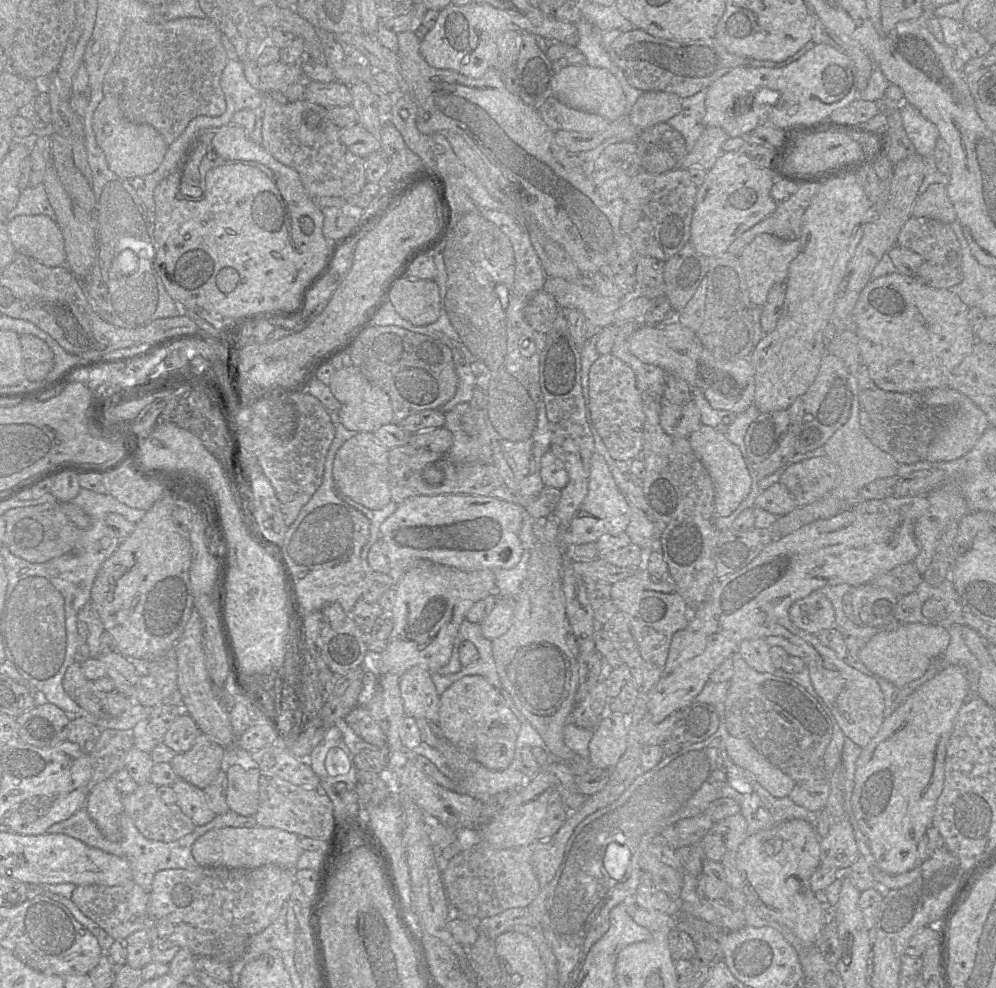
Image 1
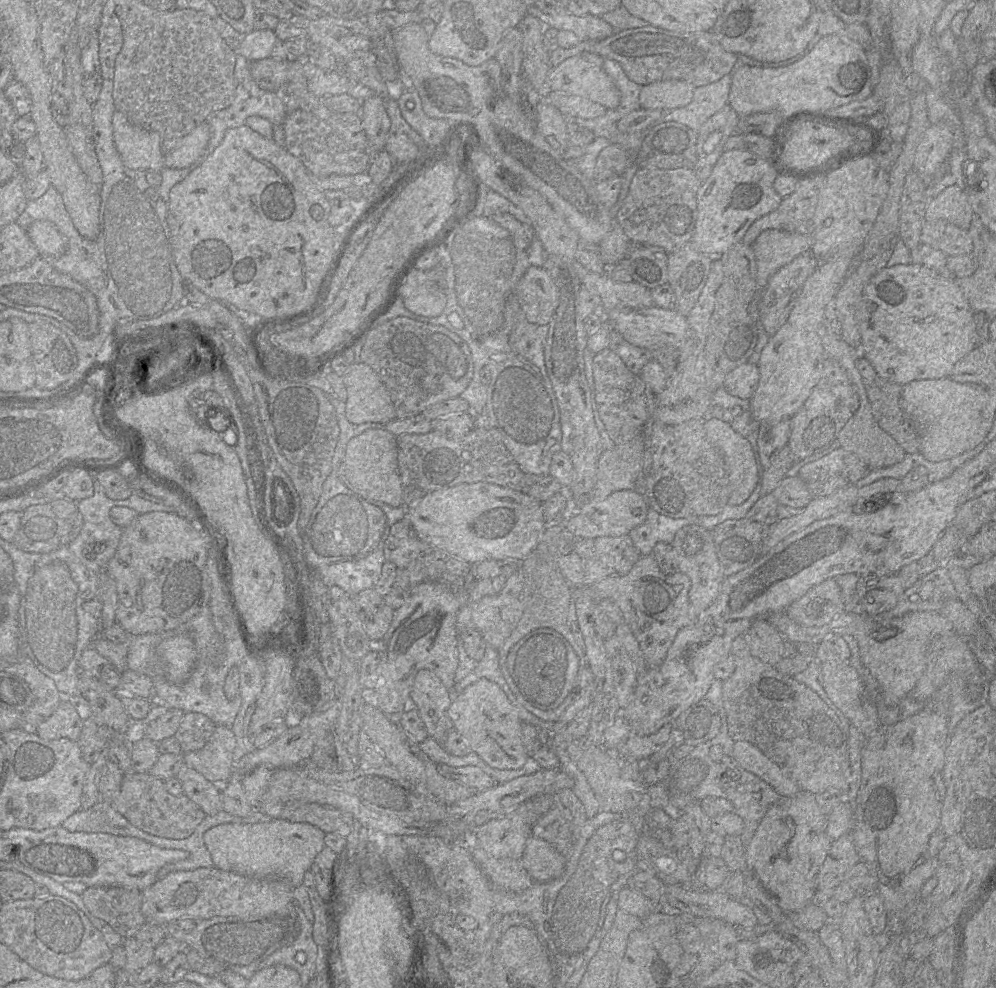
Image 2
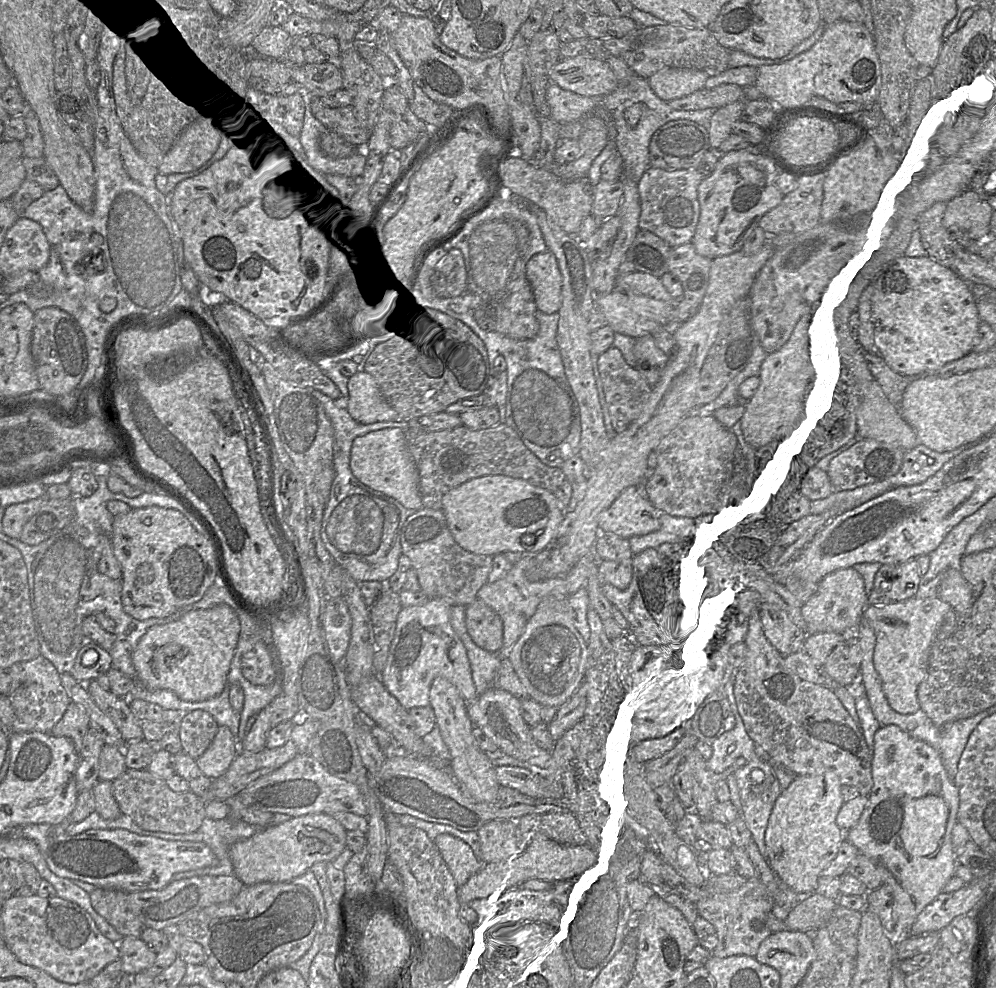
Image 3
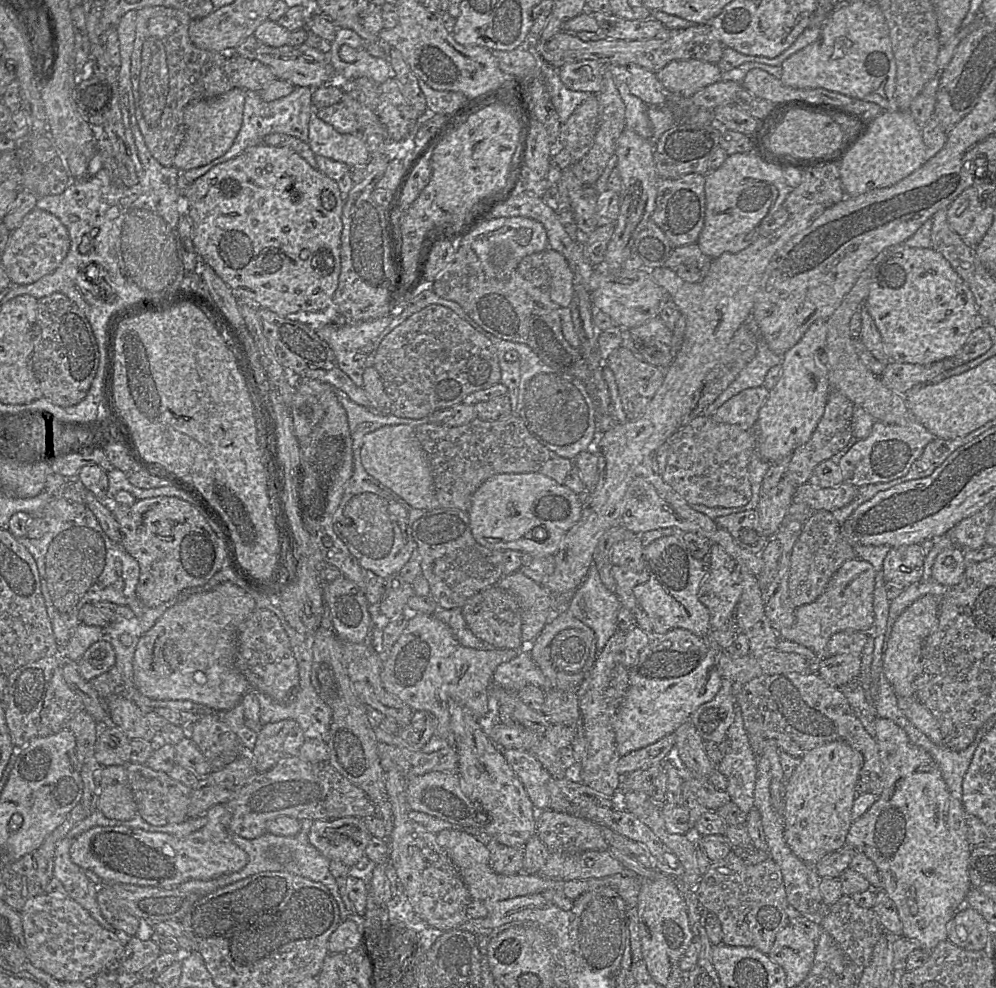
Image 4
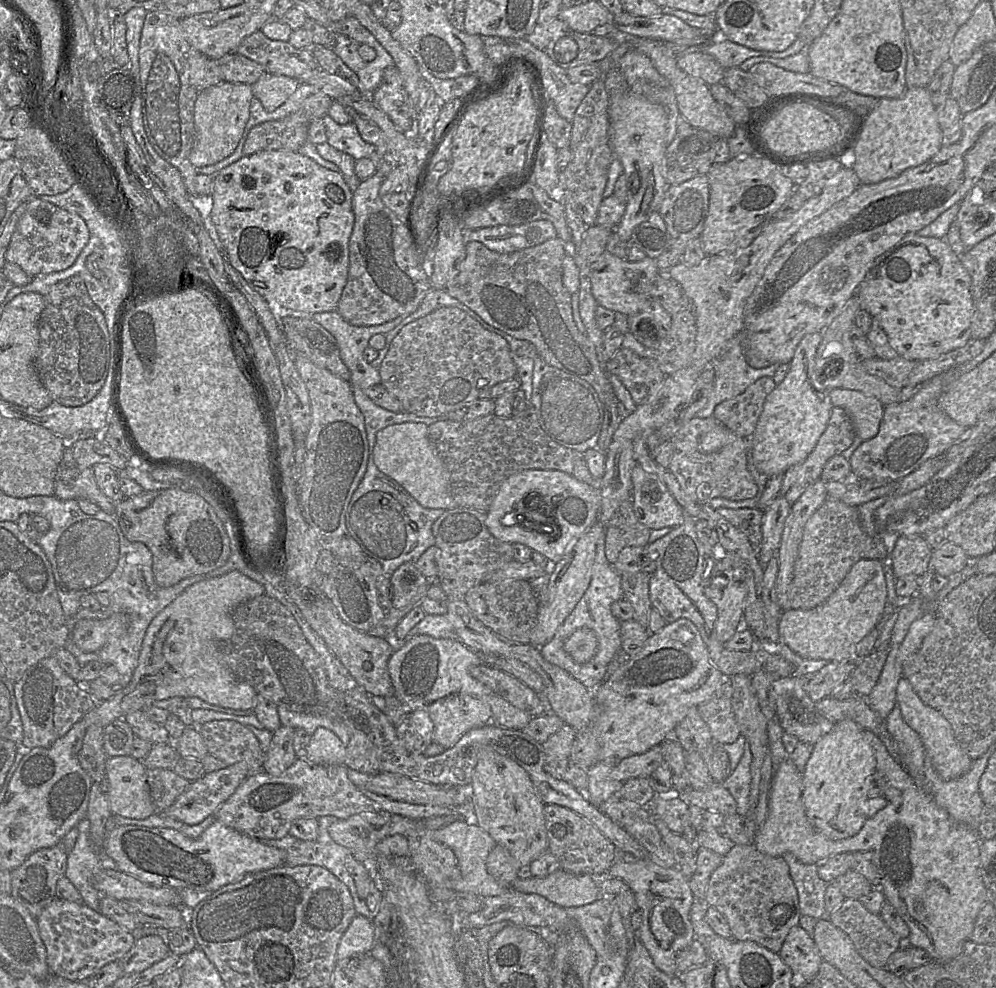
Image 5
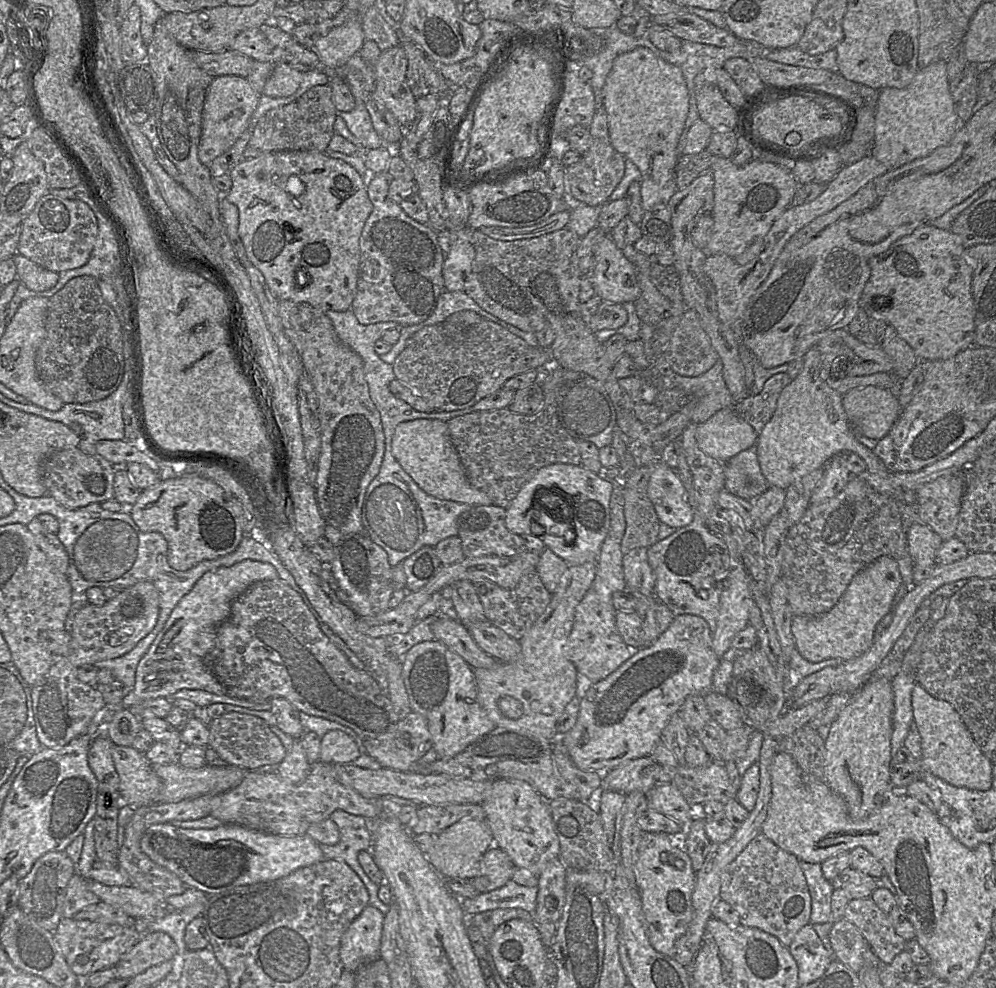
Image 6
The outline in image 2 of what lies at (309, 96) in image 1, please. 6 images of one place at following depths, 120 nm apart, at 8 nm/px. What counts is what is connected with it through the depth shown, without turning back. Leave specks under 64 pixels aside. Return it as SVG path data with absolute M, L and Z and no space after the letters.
M318 67L309 69L309 88L317 97L350 93L357 84L338 70L328 71Z

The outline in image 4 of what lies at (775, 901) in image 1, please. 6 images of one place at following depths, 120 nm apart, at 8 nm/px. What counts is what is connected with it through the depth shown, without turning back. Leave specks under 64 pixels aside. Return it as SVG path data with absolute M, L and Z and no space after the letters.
M834 741L807 752L784 786L784 839L803 862L816 866L826 855L845 845L852 824L855 785L863 766L863 755L844 741Z

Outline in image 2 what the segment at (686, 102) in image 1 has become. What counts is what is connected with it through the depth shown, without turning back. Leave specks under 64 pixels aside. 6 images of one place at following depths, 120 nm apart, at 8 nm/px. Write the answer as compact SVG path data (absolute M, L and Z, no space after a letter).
M731 75L695 88L692 100L684 107L665 113L662 122L678 122L697 132L702 125L728 102Z

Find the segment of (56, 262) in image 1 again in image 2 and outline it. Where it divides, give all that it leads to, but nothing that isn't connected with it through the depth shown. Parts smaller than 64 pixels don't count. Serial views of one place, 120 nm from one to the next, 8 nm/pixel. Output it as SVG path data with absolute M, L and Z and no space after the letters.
M37 220L26 230L38 249L40 257L57 258L66 251L66 240L54 223L48 220Z

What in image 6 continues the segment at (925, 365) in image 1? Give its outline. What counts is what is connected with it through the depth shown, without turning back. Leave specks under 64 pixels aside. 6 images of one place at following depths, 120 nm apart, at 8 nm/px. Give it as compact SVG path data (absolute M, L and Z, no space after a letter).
M923 225L895 242L883 253L872 257L869 260L870 277L867 281L861 296L861 308L863 308L870 318L880 319L893 327L897 334L905 340L914 350L919 361L944 361L958 353L974 346L975 339L975 303L972 294L972 281L974 268L966 255L966 249L959 239L950 231L936 228L932 225Z

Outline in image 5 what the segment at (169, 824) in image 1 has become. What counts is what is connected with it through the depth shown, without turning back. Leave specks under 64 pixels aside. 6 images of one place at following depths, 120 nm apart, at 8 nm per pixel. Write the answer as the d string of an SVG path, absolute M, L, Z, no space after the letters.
M161 768L147 769L147 782L155 814L162 814L190 784L173 770Z

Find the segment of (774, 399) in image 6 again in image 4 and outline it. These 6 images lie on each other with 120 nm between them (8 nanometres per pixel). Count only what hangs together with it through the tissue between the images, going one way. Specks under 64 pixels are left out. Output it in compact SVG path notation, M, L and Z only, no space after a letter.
M764 386L746 389L727 400L710 417L716 422L752 429L758 421L760 409L767 401L769 393L770 390Z

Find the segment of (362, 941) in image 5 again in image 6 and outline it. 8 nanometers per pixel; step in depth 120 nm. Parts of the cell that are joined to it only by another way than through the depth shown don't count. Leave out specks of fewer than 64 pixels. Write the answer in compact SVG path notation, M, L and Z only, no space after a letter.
M366 906L349 924L340 940L339 956L344 969L355 972L380 958L384 914Z

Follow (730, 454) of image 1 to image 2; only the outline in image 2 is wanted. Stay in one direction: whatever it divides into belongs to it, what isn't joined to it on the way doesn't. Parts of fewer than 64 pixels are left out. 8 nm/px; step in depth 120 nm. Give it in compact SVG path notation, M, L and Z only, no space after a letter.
M705 417L708 440L722 453L728 470L730 496L727 505L740 505L761 483L763 468L757 462L751 443L733 430L730 423Z

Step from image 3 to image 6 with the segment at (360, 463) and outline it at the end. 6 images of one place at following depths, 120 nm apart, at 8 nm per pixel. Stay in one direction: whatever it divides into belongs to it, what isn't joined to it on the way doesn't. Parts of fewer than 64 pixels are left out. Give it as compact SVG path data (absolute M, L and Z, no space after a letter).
M416 419L400 423L392 437L391 452L401 467L429 495L471 506L493 505L486 493L469 483L459 455L451 442L446 422Z

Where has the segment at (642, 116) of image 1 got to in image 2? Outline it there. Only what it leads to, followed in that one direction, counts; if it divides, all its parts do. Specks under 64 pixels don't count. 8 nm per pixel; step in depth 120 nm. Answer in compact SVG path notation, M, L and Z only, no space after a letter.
M663 80L645 85L639 95L641 109L674 110L689 104L695 87L684 80Z

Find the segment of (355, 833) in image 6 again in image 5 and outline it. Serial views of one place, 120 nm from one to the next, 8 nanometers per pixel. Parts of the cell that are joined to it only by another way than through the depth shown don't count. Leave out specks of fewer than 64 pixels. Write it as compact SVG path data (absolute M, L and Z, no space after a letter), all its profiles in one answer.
M323 816L319 817L318 820L318 837L313 841L297 839L293 836L287 835L280 839L262 840L268 845L283 849L287 852L284 865L286 866L297 866L297 865L317 865L322 866L329 870L335 875L341 882L343 882L350 890L350 894L353 898L355 912L358 915L362 915L371 921L375 914L371 912L365 900L358 896L355 881L352 876L348 873L344 866L344 860L347 855L352 854L352 851L344 846L337 844L329 835L328 828L338 818L335 816Z

